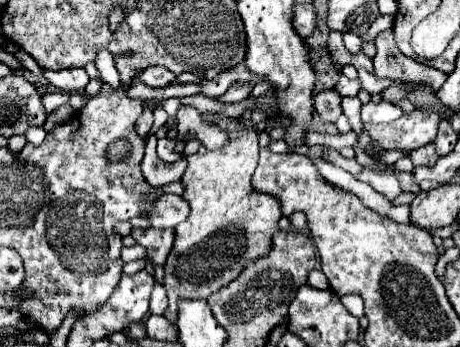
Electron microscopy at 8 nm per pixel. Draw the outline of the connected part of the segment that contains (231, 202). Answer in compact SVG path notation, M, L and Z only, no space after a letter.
M203 113L203 119L219 123L223 129L229 131L231 139L227 147L221 147L217 151L207 151L201 147L195 155L187 157L187 169L181 177L181 183L185 187L183 199L189 203L191 213L187 221L175 227L175 243L165 263L165 277L163 285L167 289L169 307L163 313L163 317L175 325L177 321L177 301L179 299L207 299L211 293L219 291L221 287L229 285L245 265L253 263L255 259L263 257L271 249L271 237L279 229L277 221L281 219L279 201L275 197L269 197L265 193L257 193L251 189L251 175L259 161L259 141L257 131L243 129L237 119L217 115L217 113Z

